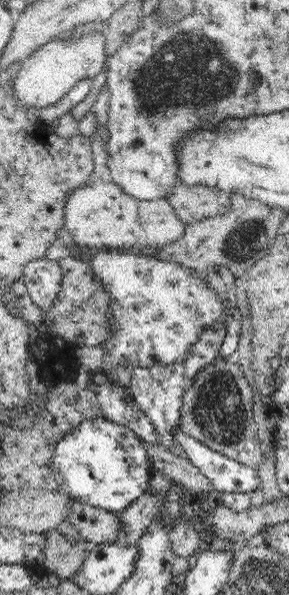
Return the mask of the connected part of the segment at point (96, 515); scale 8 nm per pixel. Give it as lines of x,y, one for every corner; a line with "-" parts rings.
81,500
72,504
69,522
79,531
82,538
89,540
91,545
97,543
112,544
121,529
118,515
91,506

